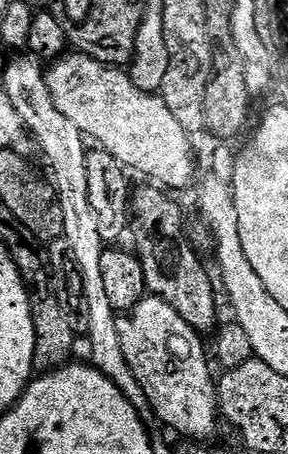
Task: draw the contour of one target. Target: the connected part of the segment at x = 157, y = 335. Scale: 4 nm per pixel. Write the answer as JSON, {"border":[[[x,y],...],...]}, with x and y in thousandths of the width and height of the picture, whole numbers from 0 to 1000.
{"border":[[[514,654],[493,659],[458,685],[417,692],[406,700],[406,733],[420,742],[420,778],[434,778],[434,795],[476,830],[503,874],[524,888],[524,903],[580,941],[625,949],[635,963],[705,963],[715,949],[747,941],[747,923],[764,921],[753,835],[733,828],[733,808],[719,802],[719,782],[705,775],[694,740],[663,722],[569,659]]]}

